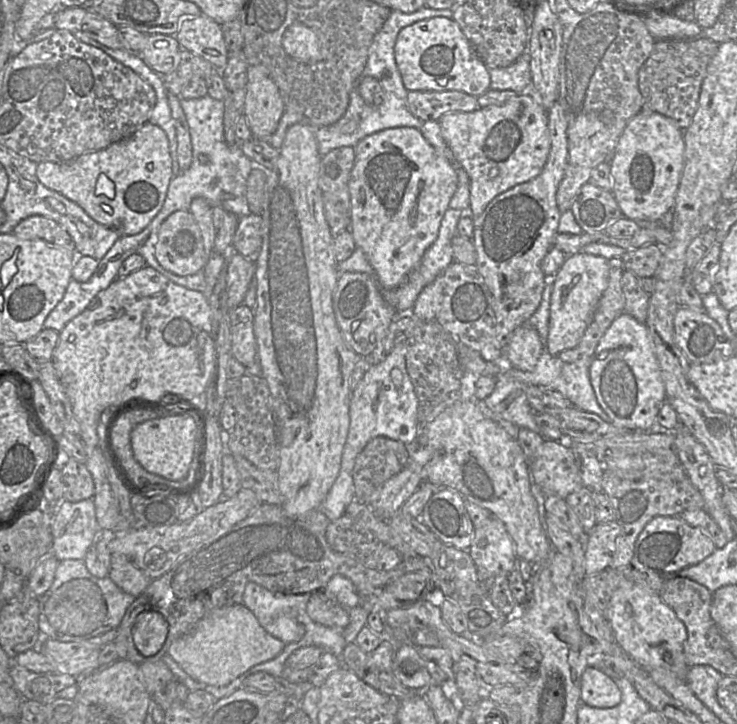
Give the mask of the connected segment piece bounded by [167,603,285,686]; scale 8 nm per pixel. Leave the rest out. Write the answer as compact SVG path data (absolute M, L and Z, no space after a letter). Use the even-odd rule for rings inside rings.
M242 603L208 613L189 632L174 640L167 650L190 677L212 686L225 686L251 667L277 656L285 644L270 635Z

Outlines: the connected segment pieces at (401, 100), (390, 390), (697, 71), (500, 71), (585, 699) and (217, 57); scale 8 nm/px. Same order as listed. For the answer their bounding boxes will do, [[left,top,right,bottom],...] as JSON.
[[315,6,453,156],[313,343,420,521],[638,37,719,129],[488,53,531,93],[581,667,621,708],[175,15,229,70]]

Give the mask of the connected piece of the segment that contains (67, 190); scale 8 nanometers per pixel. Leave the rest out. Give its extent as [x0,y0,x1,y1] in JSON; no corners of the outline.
[36,123,174,236]

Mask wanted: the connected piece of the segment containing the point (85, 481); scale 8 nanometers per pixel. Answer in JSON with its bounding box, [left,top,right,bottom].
[61,457,95,502]

